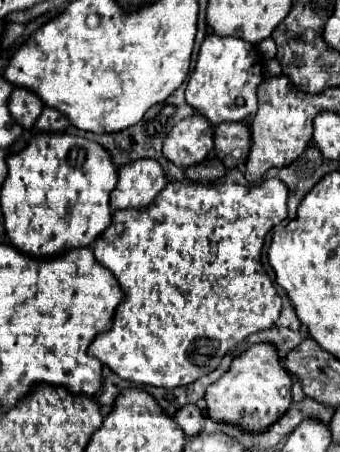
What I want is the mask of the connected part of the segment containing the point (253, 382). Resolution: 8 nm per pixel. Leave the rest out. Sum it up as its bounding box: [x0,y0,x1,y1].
[205,343,291,433]

